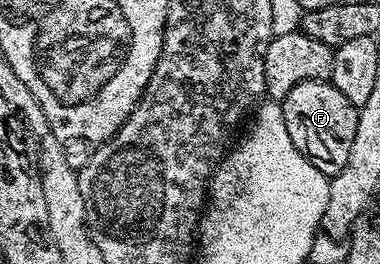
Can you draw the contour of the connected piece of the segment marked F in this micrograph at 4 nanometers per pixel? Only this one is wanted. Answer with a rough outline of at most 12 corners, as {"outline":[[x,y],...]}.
{"outline":[[327,79],[281,104],[293,147],[328,175],[349,163],[359,111]]}

